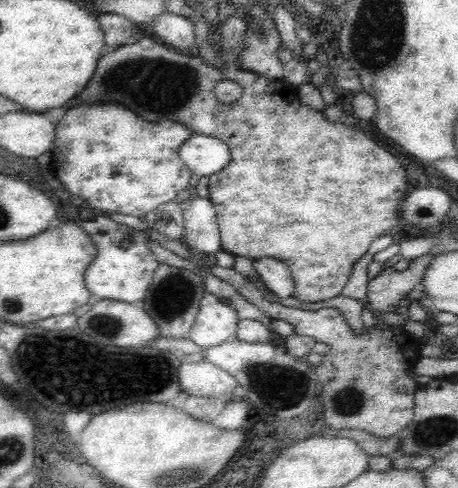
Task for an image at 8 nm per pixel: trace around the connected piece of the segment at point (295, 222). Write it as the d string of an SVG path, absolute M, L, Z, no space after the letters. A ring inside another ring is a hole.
M153 36L143 37L134 42L134 44L125 44L116 49L104 51L97 62L94 76L88 80L86 88L76 96L78 100L74 98L74 100L68 102L68 108L78 106L78 104L116 102L116 104L122 104L122 106L130 106L132 112L136 112L138 116L142 116L148 122L156 122L156 120L164 120L166 118L166 120L172 120L172 122L182 123L193 133L212 136L226 143L231 154L229 163L226 167L209 176L209 199L213 202L214 209L216 209L221 250L253 260L260 260L264 256L281 260L281 262L288 265L289 271L292 273L292 277L294 277L294 297L298 298L298 300L302 300L302 302L318 302L319 300L338 296L344 288L356 261L369 249L371 242L379 236L392 233L397 224L400 223L398 206L402 204L401 200L406 196L407 178L406 170L400 166L396 156L388 152L386 148L379 146L376 140L366 136L362 130L358 130L354 125L332 122L324 112L320 113L320 111L305 107L299 99L297 87L290 85L283 79L269 80L260 74L256 74L256 72L241 68L213 68L206 61L202 61L199 56L194 57L179 53L178 50L159 42ZM222 80L234 80L234 82L242 86L244 93L239 102L226 105L216 99L216 84L222 82Z

